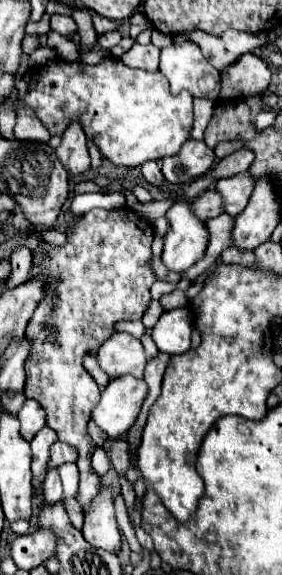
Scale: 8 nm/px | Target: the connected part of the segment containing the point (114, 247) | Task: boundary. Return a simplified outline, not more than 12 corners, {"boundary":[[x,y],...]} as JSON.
{"boundary":[[95,208],[69,244],[32,250],[47,324],[29,324],[25,396],[77,450],[83,514],[99,494],[83,368],[157,280],[153,226]]}

